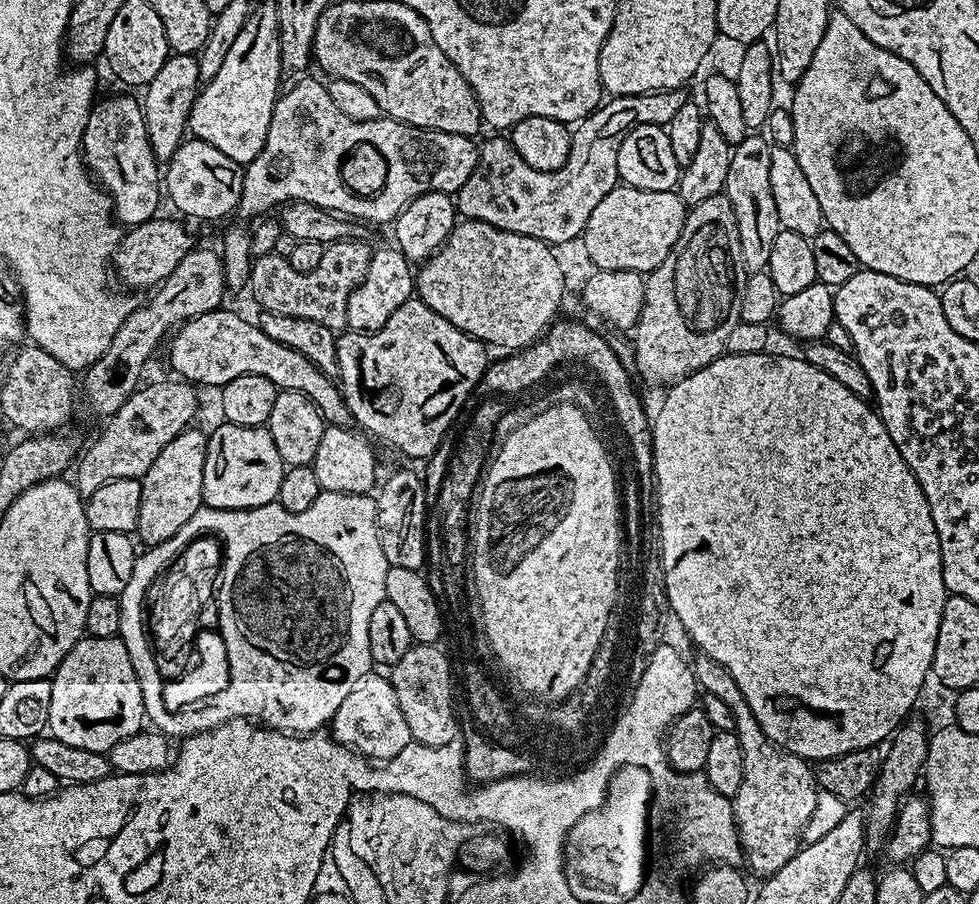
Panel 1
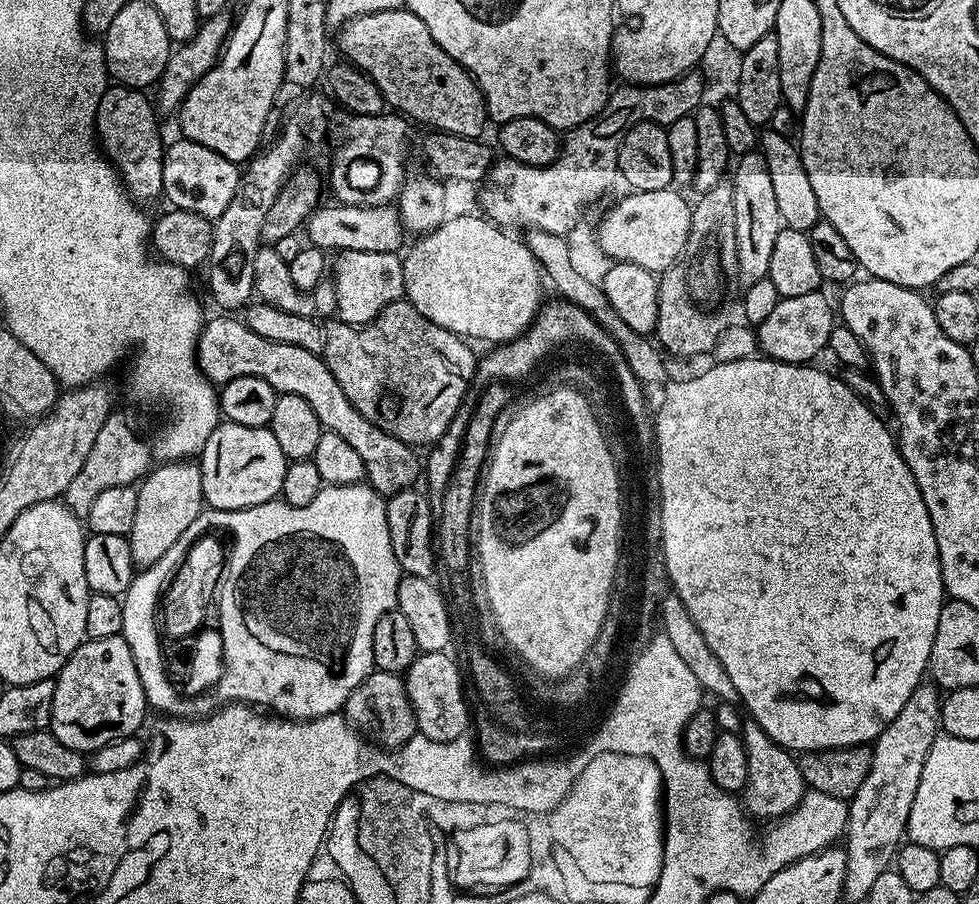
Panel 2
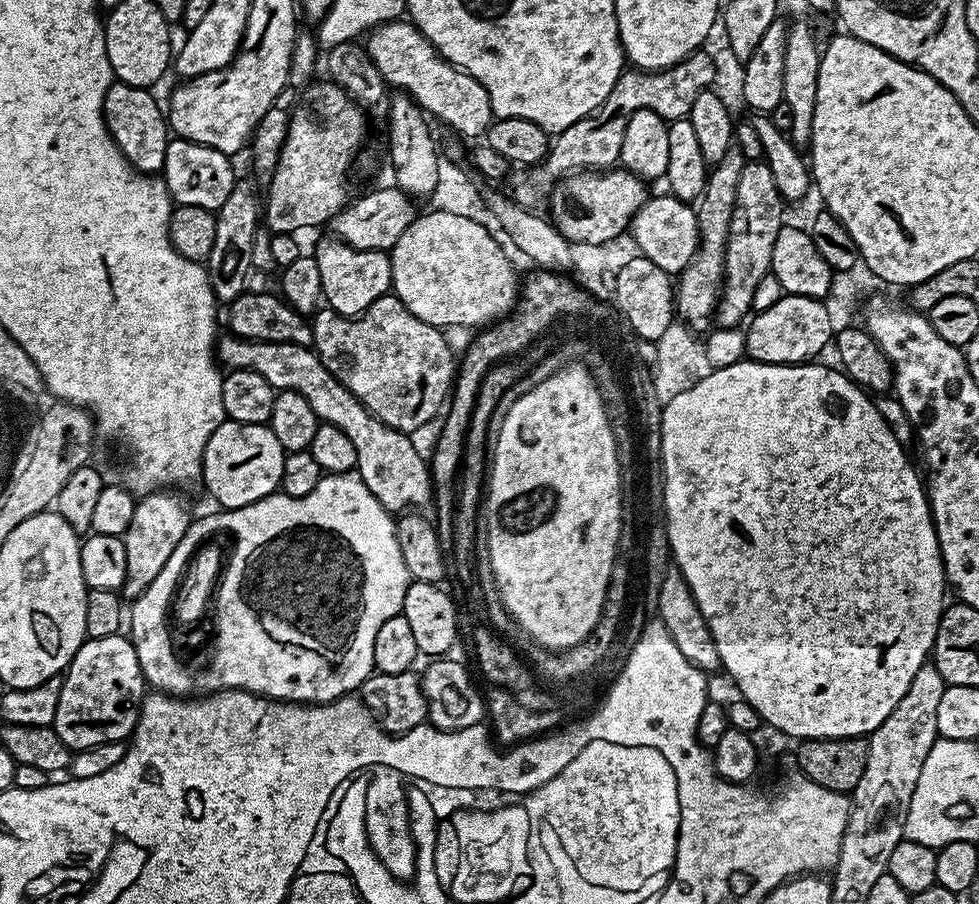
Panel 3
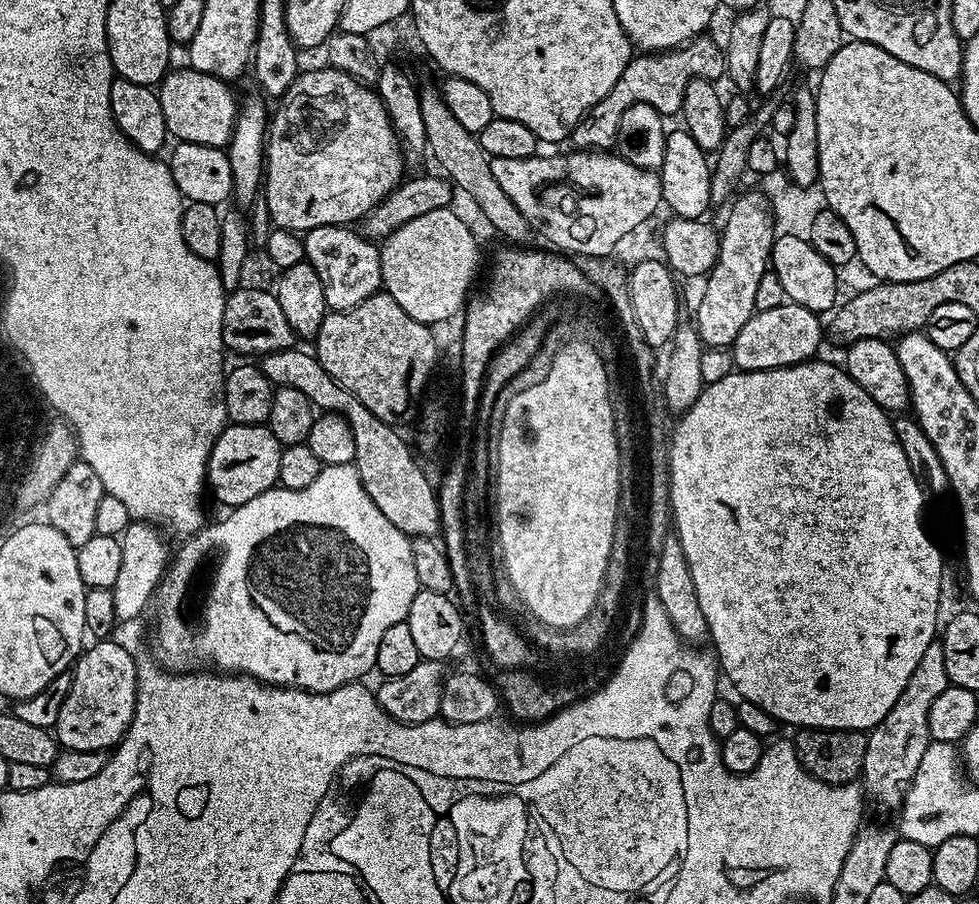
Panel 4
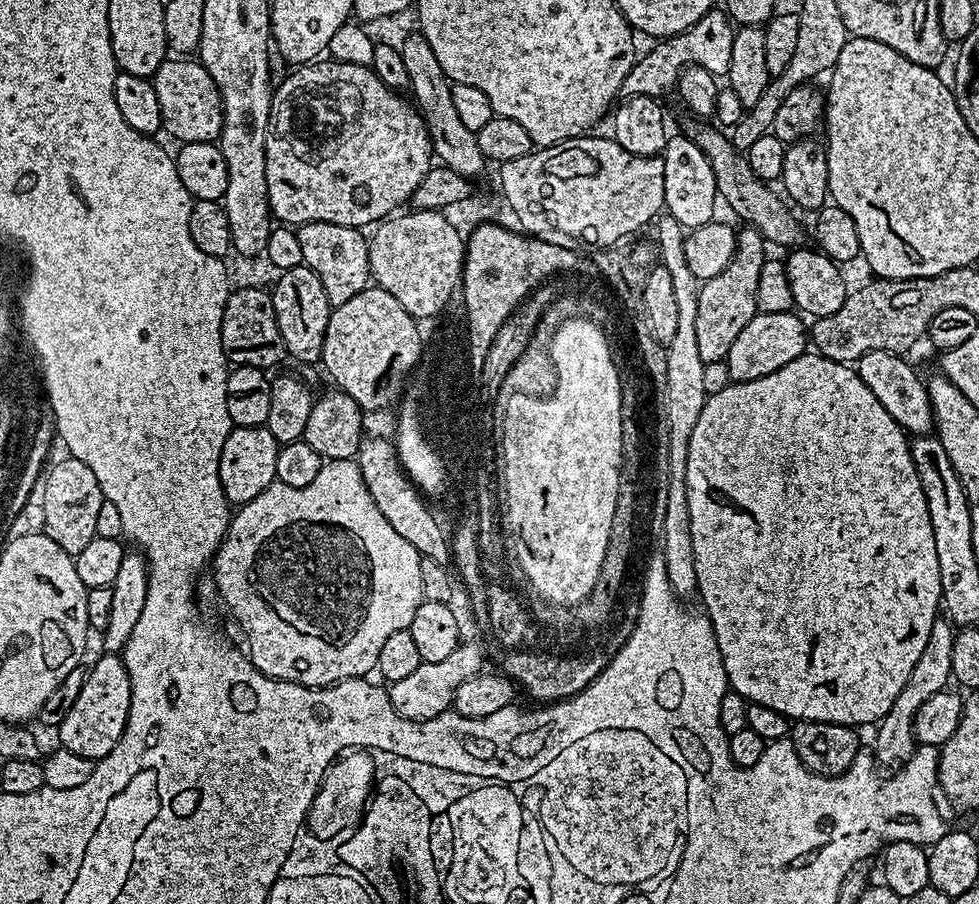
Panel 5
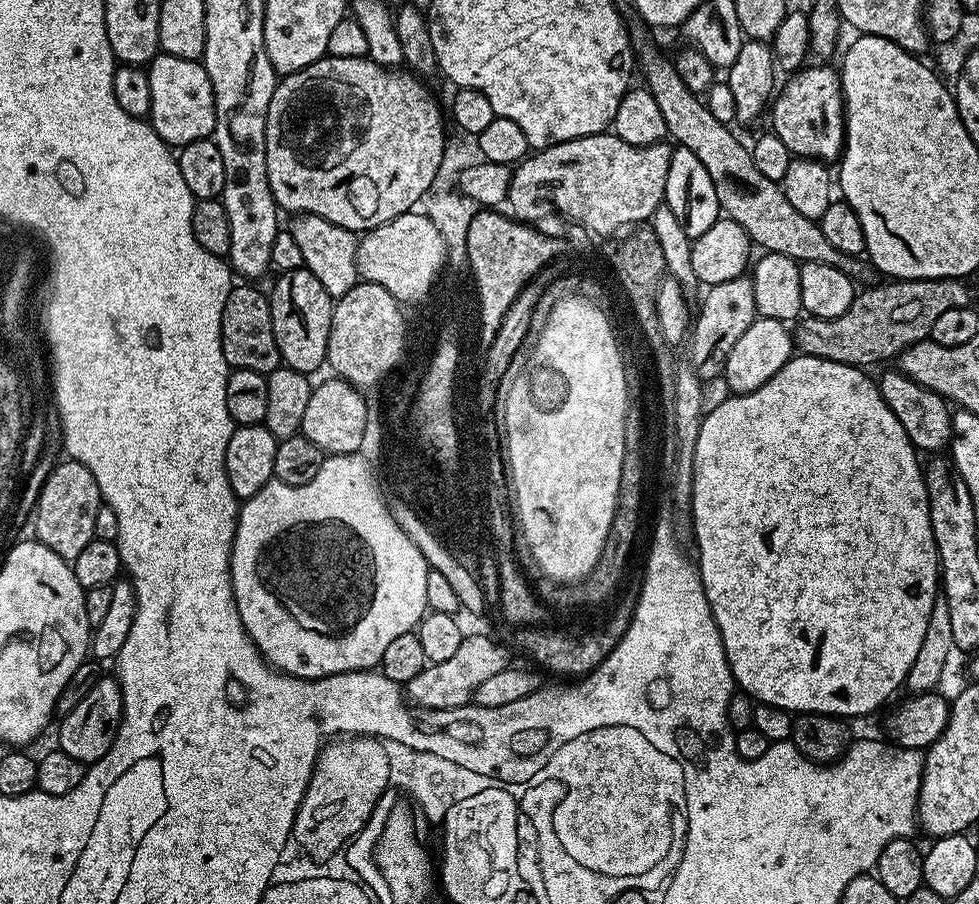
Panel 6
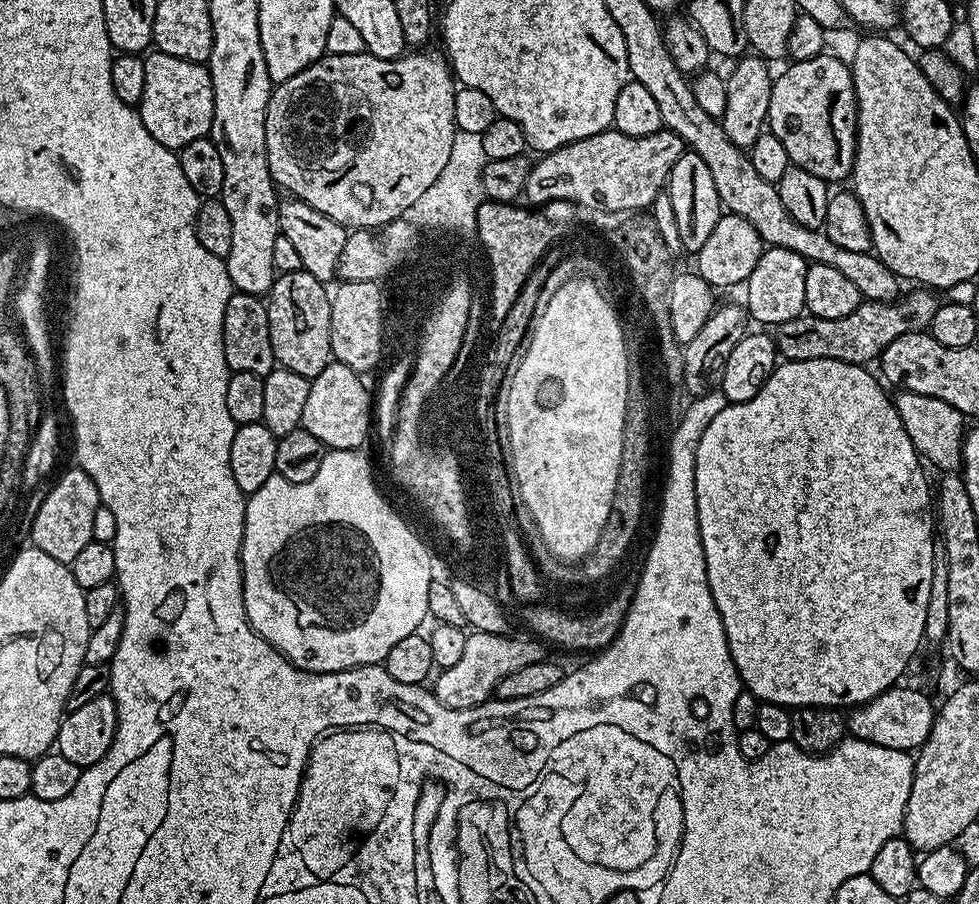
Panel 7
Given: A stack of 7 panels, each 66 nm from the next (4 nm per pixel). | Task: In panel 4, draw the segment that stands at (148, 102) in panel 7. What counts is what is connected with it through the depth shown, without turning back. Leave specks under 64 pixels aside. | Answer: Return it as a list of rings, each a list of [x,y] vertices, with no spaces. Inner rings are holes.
[[[181,66],[180,69],[169,71],[158,85],[158,95],[162,102],[162,118],[166,118],[169,137],[186,144],[201,144],[211,148],[224,148],[232,141],[232,132],[236,128],[238,100],[231,92],[229,81],[220,80],[210,72],[196,72],[193,68]]]

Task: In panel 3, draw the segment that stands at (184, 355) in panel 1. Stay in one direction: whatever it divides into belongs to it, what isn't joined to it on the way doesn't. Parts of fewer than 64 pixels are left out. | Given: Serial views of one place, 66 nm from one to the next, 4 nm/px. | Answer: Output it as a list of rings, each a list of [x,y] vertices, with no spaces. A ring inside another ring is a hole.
[[[224,334],[215,345],[216,359],[228,370],[252,370],[262,374],[270,386],[281,392],[297,392],[310,402],[314,414],[321,422],[338,426],[350,443],[356,455],[355,471],[366,482],[366,490],[378,498],[380,505],[393,514],[403,513],[411,506],[424,506],[433,499],[432,474],[430,464],[424,461],[422,453],[407,432],[399,432],[386,422],[382,422],[330,370],[326,370],[320,357],[311,347],[302,344],[283,344],[282,342],[262,342],[244,340],[241,336]]]

